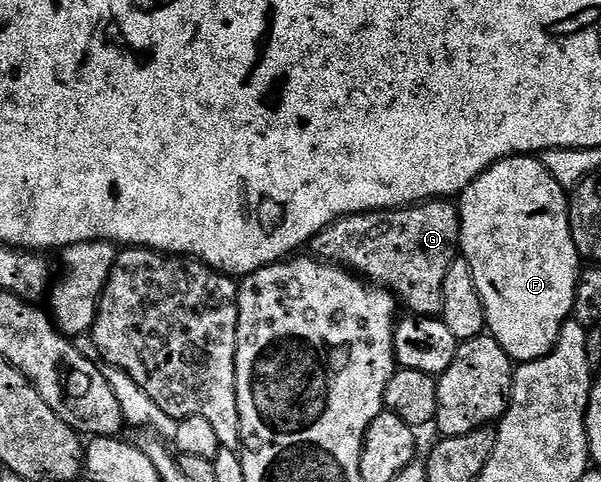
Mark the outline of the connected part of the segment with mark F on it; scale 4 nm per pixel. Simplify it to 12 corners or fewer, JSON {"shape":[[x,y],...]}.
{"shape":[[536,155],[459,196],[488,335],[543,358],[583,258]]}

